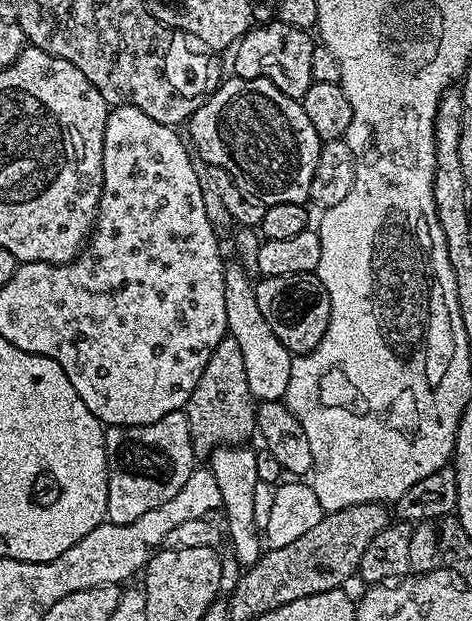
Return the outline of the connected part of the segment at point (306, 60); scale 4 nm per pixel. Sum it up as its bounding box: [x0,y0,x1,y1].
[232,20,315,100]

